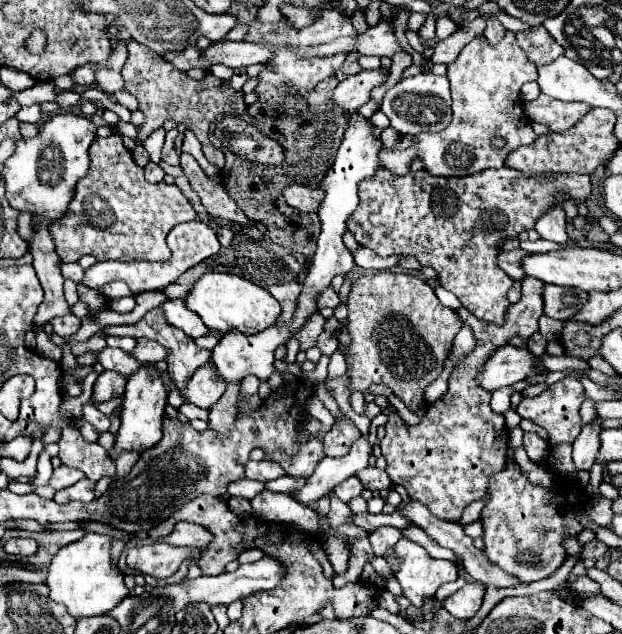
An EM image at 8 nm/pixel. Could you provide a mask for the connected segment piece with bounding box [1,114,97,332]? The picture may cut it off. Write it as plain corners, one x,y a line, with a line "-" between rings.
55,114
41,126
35,138
21,138
15,142
15,152
5,160
1,170
5,180
5,198
9,200
11,208
19,210
21,214
29,212
33,222
29,252
33,256
33,268
37,270
45,290
45,300
37,310
33,332
43,328
55,316
65,316
71,312
63,296
64,278
59,266
61,260
55,252
55,244
51,242
49,226
63,218
63,214
69,210
69,202
75,196
75,186
89,170
89,146
95,140
95,132
97,126
85,116

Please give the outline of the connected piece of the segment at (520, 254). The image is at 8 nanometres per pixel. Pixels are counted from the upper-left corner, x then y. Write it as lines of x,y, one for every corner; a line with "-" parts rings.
517,248
517,250
511,250
511,252
501,252
499,254
499,268
511,278
511,280
523,280
525,274
523,274
523,266
521,266
521,260
529,256
529,252

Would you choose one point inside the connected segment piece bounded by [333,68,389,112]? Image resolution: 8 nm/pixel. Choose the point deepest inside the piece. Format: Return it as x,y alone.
353,92

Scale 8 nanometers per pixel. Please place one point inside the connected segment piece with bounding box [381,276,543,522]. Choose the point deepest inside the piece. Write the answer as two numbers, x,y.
445,461

